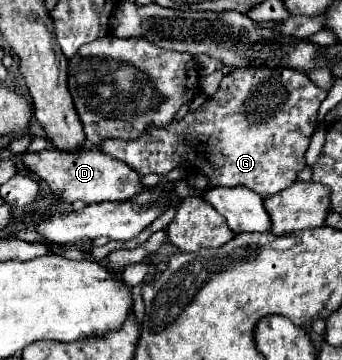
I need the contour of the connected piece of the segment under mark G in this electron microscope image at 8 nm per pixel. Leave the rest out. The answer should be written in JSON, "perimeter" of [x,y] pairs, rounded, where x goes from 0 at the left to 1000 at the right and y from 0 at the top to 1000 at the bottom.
{"perimeter":[[[693,192],[658,208],[640,253],[617,275],[605,275],[576,308],[547,314],[535,336],[500,336],[471,358],[447,353],[418,381],[389,392],[301,392],[295,419],[371,453],[406,486],[488,486],[523,453],[547,453],[564,475],[605,486],[617,519],[711,514],[781,553],[798,536],[857,514],[868,481],[892,464],[892,419],[927,353],[921,319],[950,269],[950,247],[921,242],[921,231],[892,203],[863,192]]]}

